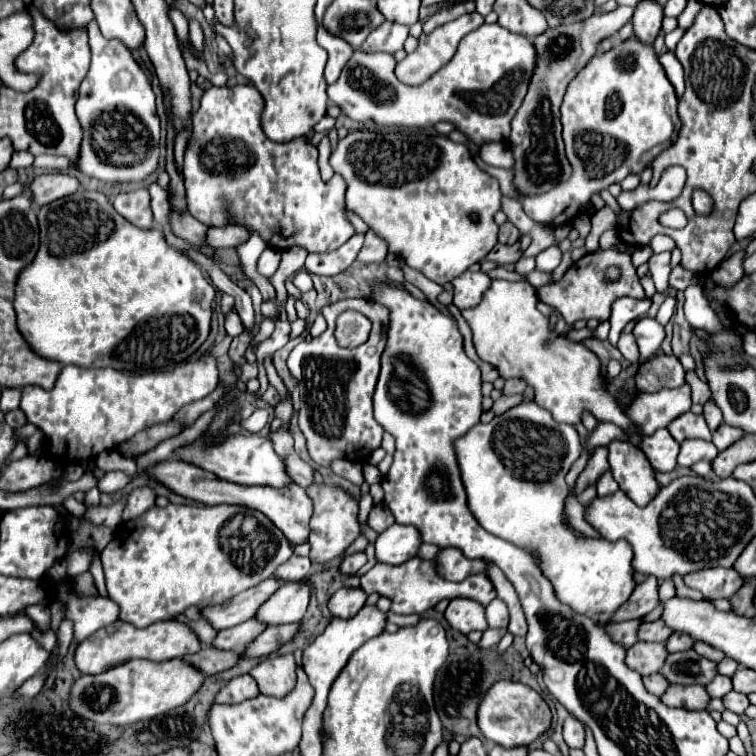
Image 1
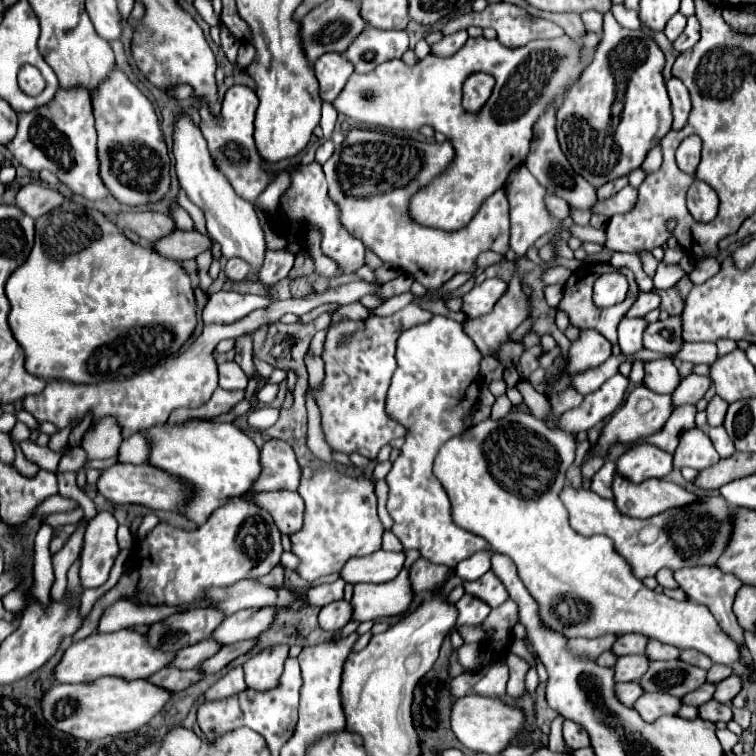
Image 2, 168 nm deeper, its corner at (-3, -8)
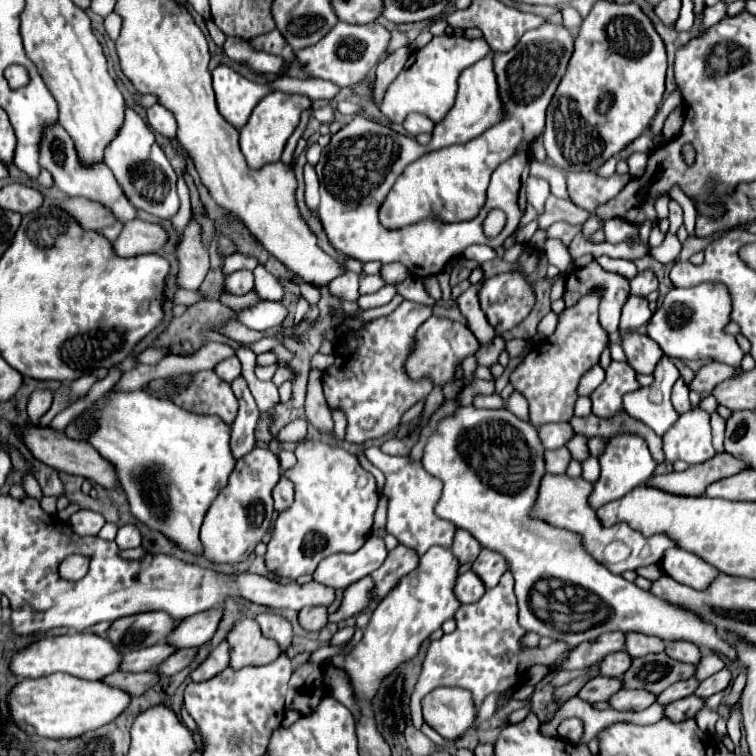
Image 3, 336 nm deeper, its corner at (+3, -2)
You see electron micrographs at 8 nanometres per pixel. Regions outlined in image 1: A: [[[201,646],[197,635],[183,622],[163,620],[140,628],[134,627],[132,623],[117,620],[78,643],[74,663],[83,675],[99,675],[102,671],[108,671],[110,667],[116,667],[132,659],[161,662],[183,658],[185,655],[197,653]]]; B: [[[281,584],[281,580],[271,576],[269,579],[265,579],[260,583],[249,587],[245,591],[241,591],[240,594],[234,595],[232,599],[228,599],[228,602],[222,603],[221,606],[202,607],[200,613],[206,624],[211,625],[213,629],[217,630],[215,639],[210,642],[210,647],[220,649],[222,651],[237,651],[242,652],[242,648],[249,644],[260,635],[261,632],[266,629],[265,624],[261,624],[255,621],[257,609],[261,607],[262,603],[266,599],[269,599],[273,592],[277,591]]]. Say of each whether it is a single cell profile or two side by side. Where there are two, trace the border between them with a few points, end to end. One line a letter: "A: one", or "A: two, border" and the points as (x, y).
A: one
B: two, border (253, 618), (235, 624), (217, 631)

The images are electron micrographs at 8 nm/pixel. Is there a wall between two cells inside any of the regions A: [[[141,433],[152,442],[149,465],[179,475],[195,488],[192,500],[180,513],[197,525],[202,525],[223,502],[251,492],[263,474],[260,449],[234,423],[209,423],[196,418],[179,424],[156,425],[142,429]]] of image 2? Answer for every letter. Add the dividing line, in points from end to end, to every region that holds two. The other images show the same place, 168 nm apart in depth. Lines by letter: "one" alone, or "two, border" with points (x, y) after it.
A: one

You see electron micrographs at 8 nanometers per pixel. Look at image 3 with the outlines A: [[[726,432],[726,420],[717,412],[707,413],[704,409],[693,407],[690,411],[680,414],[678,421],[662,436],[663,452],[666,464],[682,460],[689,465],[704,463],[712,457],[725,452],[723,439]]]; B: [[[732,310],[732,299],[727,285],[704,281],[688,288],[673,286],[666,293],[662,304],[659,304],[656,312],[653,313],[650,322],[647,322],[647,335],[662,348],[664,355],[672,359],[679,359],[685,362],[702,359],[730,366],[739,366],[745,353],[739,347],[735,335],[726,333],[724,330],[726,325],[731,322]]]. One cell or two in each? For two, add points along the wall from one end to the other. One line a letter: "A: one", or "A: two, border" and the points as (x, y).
A: two, border (711, 415), (710, 433), (716, 454)
B: one

